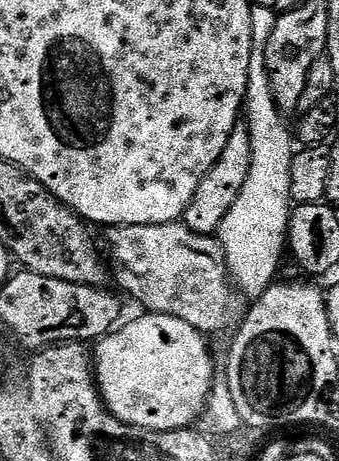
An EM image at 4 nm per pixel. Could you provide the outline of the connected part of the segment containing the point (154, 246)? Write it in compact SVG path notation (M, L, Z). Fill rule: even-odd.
M171 223L169 225L120 225L109 230L110 233L110 253L108 249L108 261L112 266L112 277L118 280L118 285L130 297L135 297L143 306L143 310L152 313L163 313L172 315L176 319L184 319L192 328L197 329L203 335L211 335L217 329L222 329L226 325L226 320L230 317L230 289L232 293L232 281L226 271L226 262L222 255L219 242L213 236L193 233L185 223Z

